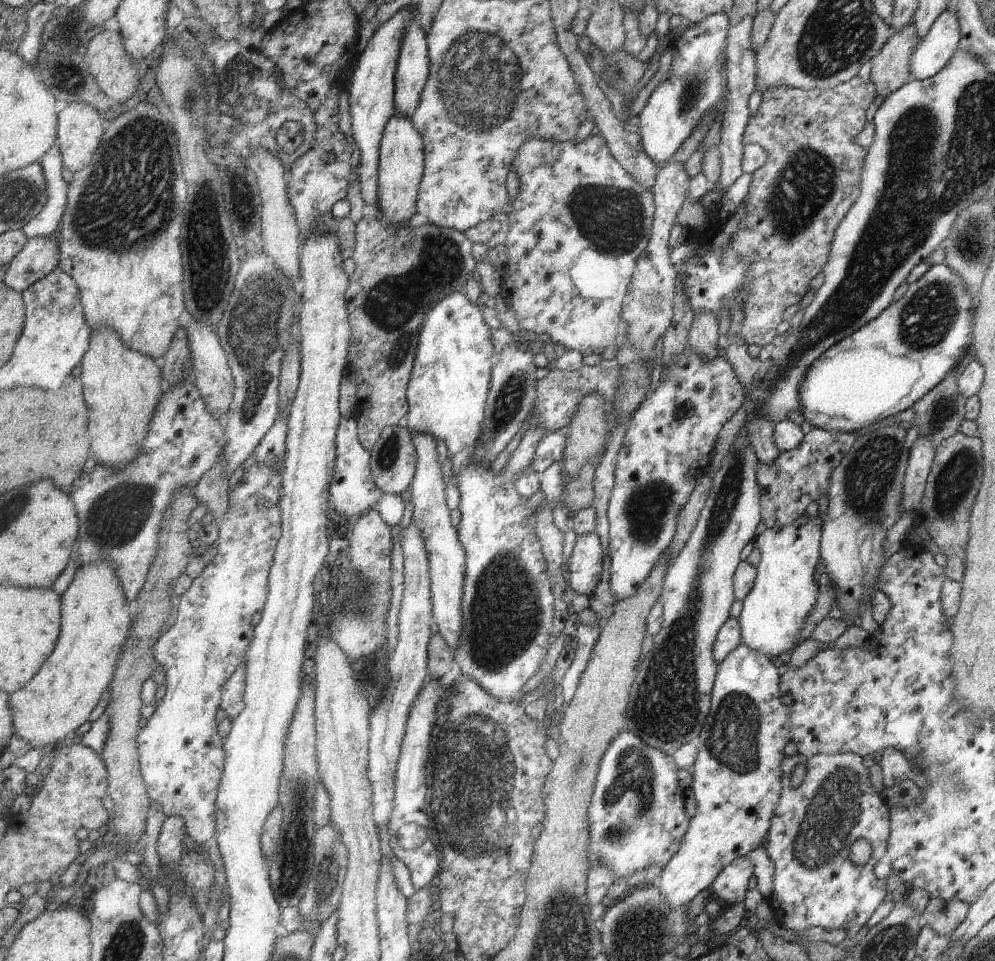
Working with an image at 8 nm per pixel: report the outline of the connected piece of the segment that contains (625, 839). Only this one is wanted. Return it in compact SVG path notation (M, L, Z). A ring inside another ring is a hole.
M629 730L623 731L609 745L600 764L592 805L589 807L591 866L595 861L601 861L614 872L616 878L630 877L635 874L635 870L646 869L650 864L665 868L676 856L692 822L685 812L687 791L679 784L678 767L673 755L652 747Z

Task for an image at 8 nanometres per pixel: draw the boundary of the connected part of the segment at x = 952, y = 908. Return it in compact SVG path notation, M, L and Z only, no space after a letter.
M928 899L921 914L921 923L927 925L935 934L949 937L963 922L968 908L969 905L961 901Z

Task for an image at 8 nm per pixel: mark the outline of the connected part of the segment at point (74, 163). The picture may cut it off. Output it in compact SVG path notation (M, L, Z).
M68 103L59 115L58 145L64 167L75 174L91 164L107 131L103 118L89 103Z

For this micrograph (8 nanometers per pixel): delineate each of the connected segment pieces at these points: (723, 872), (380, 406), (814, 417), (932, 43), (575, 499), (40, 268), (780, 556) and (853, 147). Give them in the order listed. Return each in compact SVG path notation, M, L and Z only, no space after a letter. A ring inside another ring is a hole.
M747 857L736 858L731 864L724 866L708 886L709 894L712 899L725 900L733 905L742 902L752 872L752 864Z
M365 215L357 224L356 230L356 249L353 253L352 259L356 262L354 273L350 275L350 285L348 288L348 311L350 312L350 324L352 326L352 344L349 347L349 367L353 373L353 377L359 382L359 404L355 408L355 419L358 422L358 433L360 434L360 441L363 446L371 452L372 448L380 440L380 436L388 426L398 425L399 420L403 420L408 416L410 411L410 404L408 399L408 388L412 378L412 372L416 362L416 354L420 345L420 334L422 326L425 322L427 313L432 309L432 305L441 301L447 295L453 294L457 291L464 290L464 286L471 280L478 278L476 266L478 261L473 256L474 242L460 230L451 227L440 227L431 222L424 225L413 227L408 231L395 232L395 230L386 227L381 219L377 216Z
M943 263L932 265L894 302L889 303L873 320L832 344L804 370L796 393L799 412L811 426L826 431L846 433L879 423L913 406L948 372L969 346L973 306L963 290L963 282Z
M945 9L918 41L909 59L910 76L922 81L940 71L951 55L957 52L960 37L956 14Z
M586 464L579 476L567 479L564 501L569 510L569 519L579 510L592 506L595 501L596 468L595 465Z
M57 237L28 239L26 247L8 265L4 281L23 293L59 268L59 263L60 245Z
M803 513L786 527L766 528L754 538L760 559L751 590L741 602L740 642L773 662L779 653L789 653L795 648L799 629L816 601L818 588L813 574L820 558L821 525L819 517L805 518Z
M853 77L847 82L828 89L816 88L804 91L803 89L781 85L777 88L765 89L762 92L755 114L749 117L745 125L742 134L742 143L744 145L751 144L760 146L766 152L767 158L757 170L752 172L753 177L749 183L747 195L737 200L737 202L740 200L745 201L745 206L743 207L745 209L745 216L742 216L742 220L736 226L731 242L736 253L740 255L742 259L745 259L745 262L748 262L748 289L743 298L743 321L740 330L740 336L744 341L743 344L753 344L753 346L761 347L767 346L767 344L775 338L775 334L777 334L775 328L777 328L782 321L781 314L783 314L783 310L785 310L787 306L791 306L791 304L804 302L808 298L810 289L807 284L809 284L809 280L811 280L815 274L822 271L830 251L834 230L859 194L859 175L862 171L866 149L853 142L853 139L863 130L864 124L866 123L865 110L869 108L869 104L871 104L875 96L876 92L871 81L867 80L866 82L860 82L858 77Z

